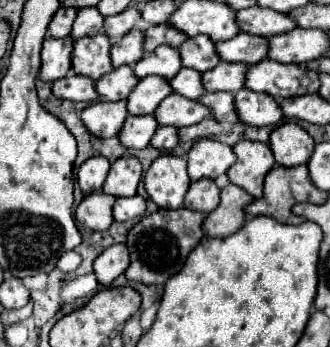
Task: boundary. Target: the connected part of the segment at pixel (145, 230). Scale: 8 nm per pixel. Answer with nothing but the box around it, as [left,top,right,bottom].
[126,209,204,285]

